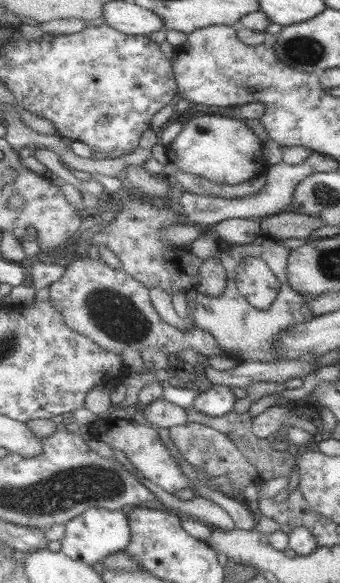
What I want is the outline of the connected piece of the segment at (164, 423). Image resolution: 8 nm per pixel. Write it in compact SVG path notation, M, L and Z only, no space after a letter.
M163 397L146 405L144 414L151 425L160 428L169 429L190 422L189 408L181 407Z

